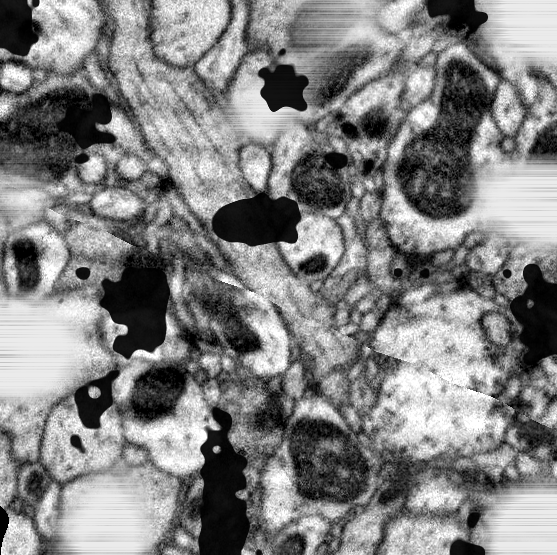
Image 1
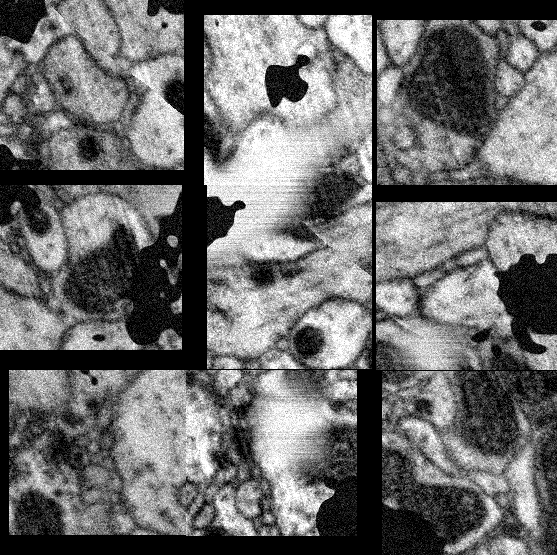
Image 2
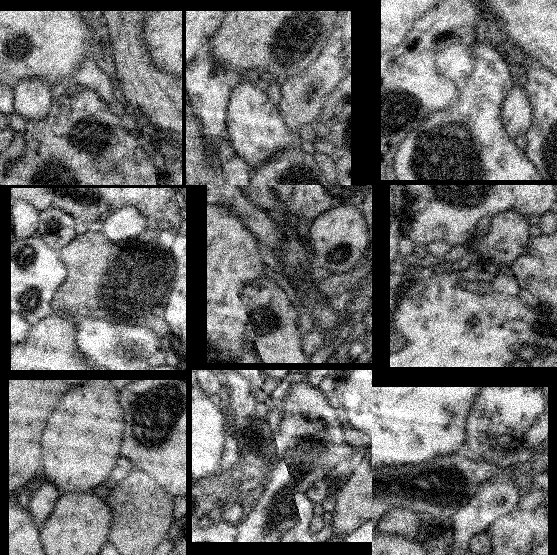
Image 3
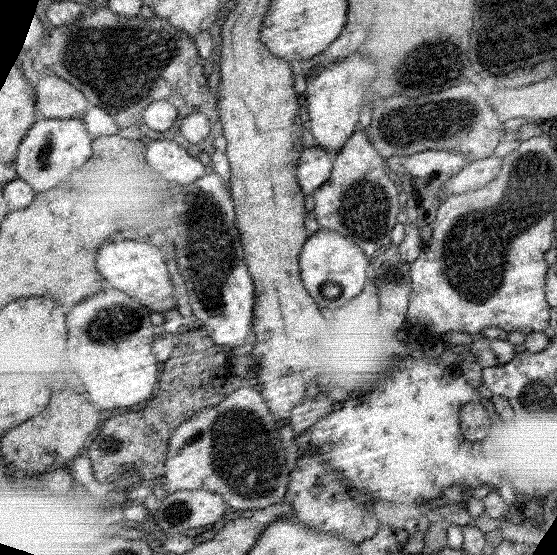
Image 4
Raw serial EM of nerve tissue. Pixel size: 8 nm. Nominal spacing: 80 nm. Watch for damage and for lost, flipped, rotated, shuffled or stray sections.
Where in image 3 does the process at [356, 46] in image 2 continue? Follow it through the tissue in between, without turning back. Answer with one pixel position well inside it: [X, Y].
[33, 273]

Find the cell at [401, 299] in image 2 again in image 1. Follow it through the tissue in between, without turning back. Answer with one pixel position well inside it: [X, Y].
[254, 159]

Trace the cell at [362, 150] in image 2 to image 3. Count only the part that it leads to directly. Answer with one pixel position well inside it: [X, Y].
[127, 222]

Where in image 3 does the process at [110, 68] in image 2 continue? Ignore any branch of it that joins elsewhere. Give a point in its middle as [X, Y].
[79, 528]

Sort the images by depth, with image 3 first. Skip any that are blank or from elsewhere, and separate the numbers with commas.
3, 1, 4, 2

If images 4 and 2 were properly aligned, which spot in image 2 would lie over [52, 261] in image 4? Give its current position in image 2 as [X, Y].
[252, 59]

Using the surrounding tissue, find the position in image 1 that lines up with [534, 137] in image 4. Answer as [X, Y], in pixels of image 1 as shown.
[445, 41]

